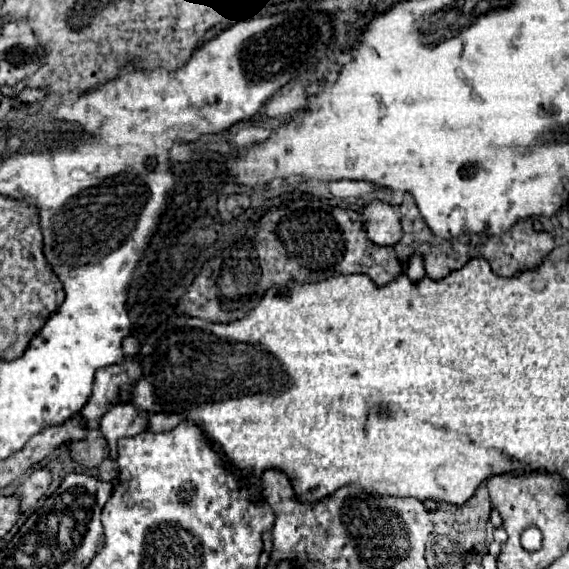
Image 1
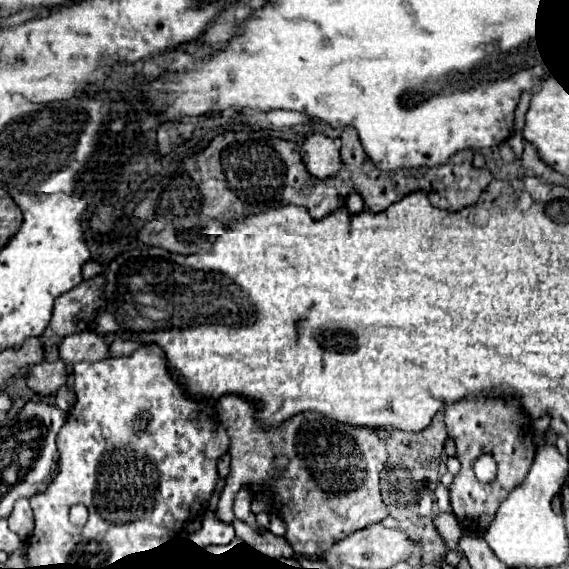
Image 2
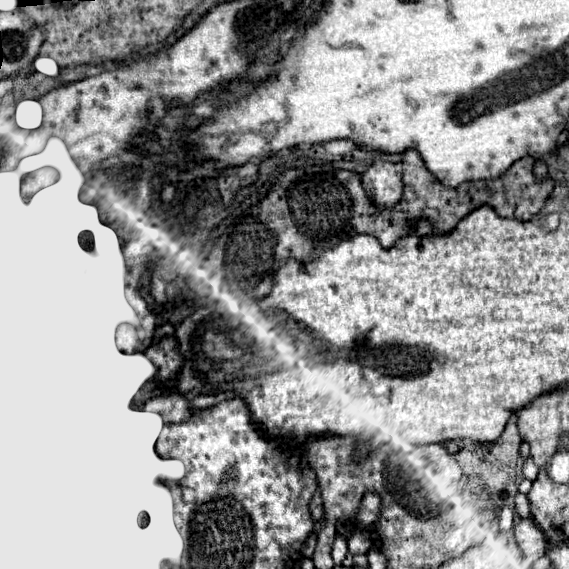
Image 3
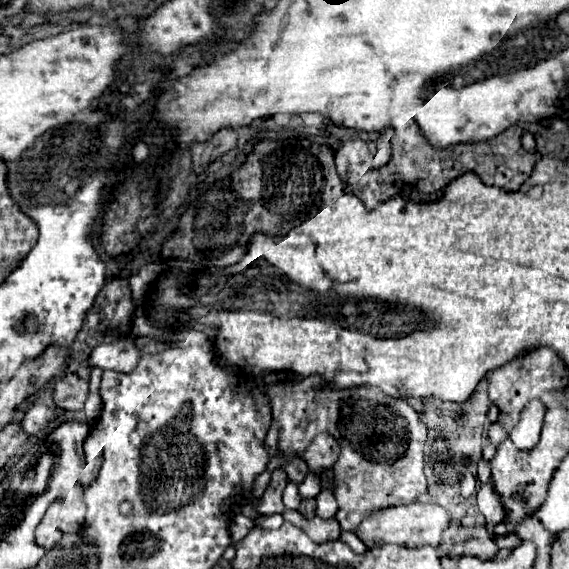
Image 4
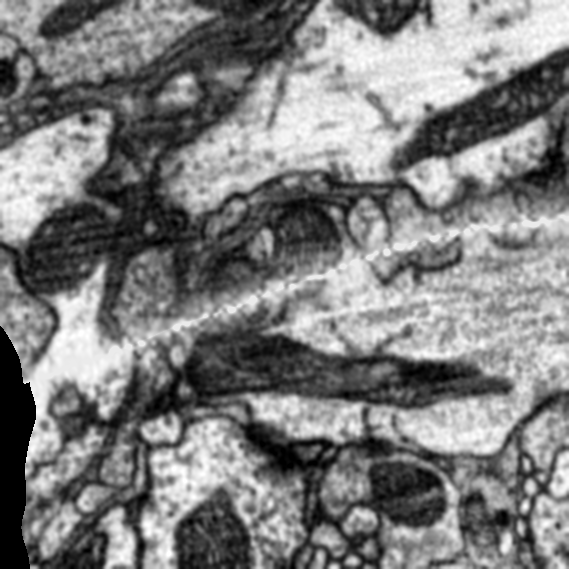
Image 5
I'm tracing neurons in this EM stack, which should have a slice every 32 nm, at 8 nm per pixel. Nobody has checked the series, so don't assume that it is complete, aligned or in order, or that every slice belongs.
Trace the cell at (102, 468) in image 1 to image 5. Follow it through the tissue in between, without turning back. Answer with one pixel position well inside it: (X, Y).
(141, 482)

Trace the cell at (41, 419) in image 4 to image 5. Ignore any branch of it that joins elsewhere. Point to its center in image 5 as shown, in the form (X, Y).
(92, 494)

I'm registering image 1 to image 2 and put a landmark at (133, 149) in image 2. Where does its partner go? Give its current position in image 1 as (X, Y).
(193, 223)

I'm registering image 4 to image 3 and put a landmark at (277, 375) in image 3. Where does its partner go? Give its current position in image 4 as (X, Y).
(238, 314)

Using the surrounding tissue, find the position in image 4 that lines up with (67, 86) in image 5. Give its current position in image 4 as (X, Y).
(70, 5)

